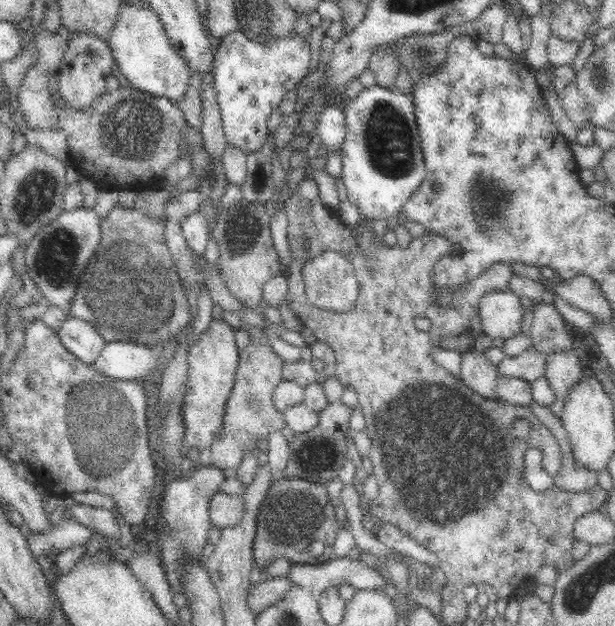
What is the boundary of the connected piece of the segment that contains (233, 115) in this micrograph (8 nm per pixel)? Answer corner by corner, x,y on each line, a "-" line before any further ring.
241,29
221,40
213,62
215,92
223,123
225,140
229,146
253,154
261,150
268,136
267,120
279,108
283,96
297,87
311,67
310,42
297,33
279,40
271,38
267,44
250,40

